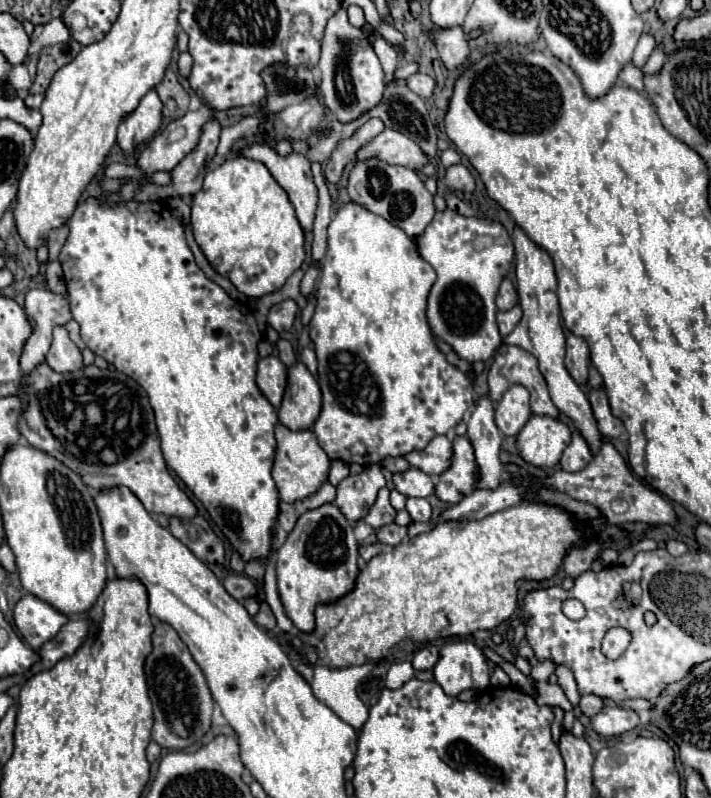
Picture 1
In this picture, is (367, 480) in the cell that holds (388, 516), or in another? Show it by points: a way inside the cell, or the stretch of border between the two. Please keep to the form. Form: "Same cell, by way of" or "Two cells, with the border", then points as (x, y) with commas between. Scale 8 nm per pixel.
Two cells, with the border (361, 521), (370, 512), (372, 505), (376, 502), (378, 491), (382, 487), (388, 486)

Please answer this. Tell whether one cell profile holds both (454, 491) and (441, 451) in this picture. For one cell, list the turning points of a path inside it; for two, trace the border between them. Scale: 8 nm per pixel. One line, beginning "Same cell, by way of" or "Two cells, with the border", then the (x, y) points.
Two cells, with the border (436, 477), (440, 475), (440, 473), (446, 471), (446, 469), (448, 469), (448, 467), (450, 466), (450, 461), (452, 458), (452, 437)

